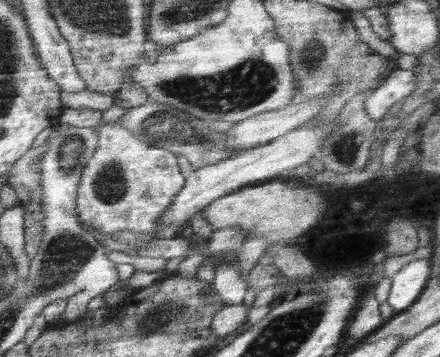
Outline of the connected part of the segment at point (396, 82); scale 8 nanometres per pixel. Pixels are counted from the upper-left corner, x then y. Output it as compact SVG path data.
M398 67L382 85L367 97L364 110L369 118L377 122L387 117L389 110L395 104L402 104L414 91L418 79L413 70L404 70Z

